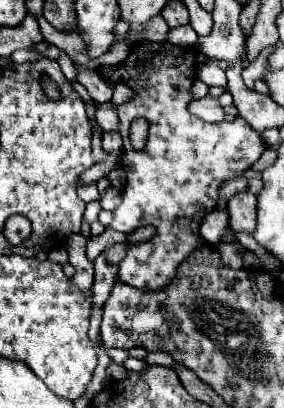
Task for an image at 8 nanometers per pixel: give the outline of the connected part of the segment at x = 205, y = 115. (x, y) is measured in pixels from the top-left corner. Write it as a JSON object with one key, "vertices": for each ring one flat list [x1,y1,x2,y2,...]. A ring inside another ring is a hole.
{"vertices":[[204,96,200,100,192,100,188,104,188,112,204,122,222,122,224,120,224,110,218,104,216,98,212,96]]}

